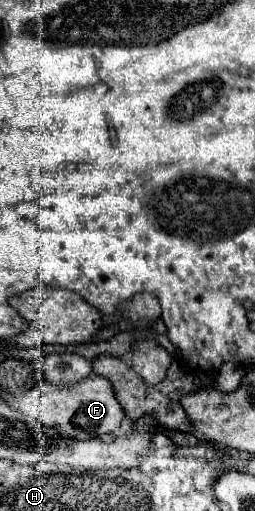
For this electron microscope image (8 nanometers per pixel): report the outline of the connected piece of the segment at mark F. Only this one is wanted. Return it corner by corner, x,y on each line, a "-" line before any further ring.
88,376
68,388
40,382
22,396
18,410
34,418
38,424
54,426
60,434
76,440
88,440
98,434
112,434
124,420
124,408
118,404
114,388
104,376

